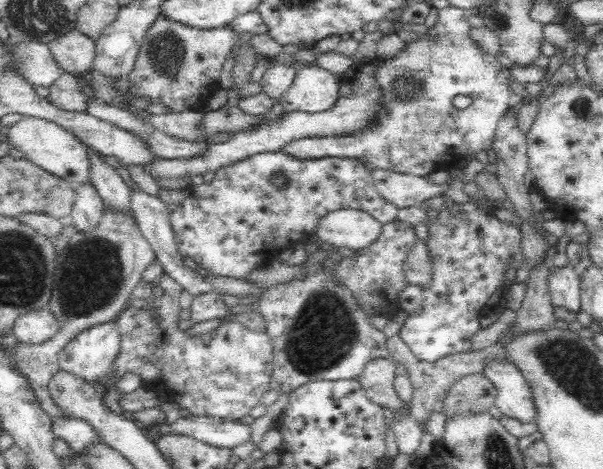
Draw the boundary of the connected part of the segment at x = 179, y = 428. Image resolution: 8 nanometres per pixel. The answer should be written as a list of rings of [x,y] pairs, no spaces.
[[[190,414],[174,422],[160,423],[148,427],[154,436],[184,434],[195,440],[219,448],[233,449],[251,438],[251,428],[240,420],[228,420],[215,416]]]

